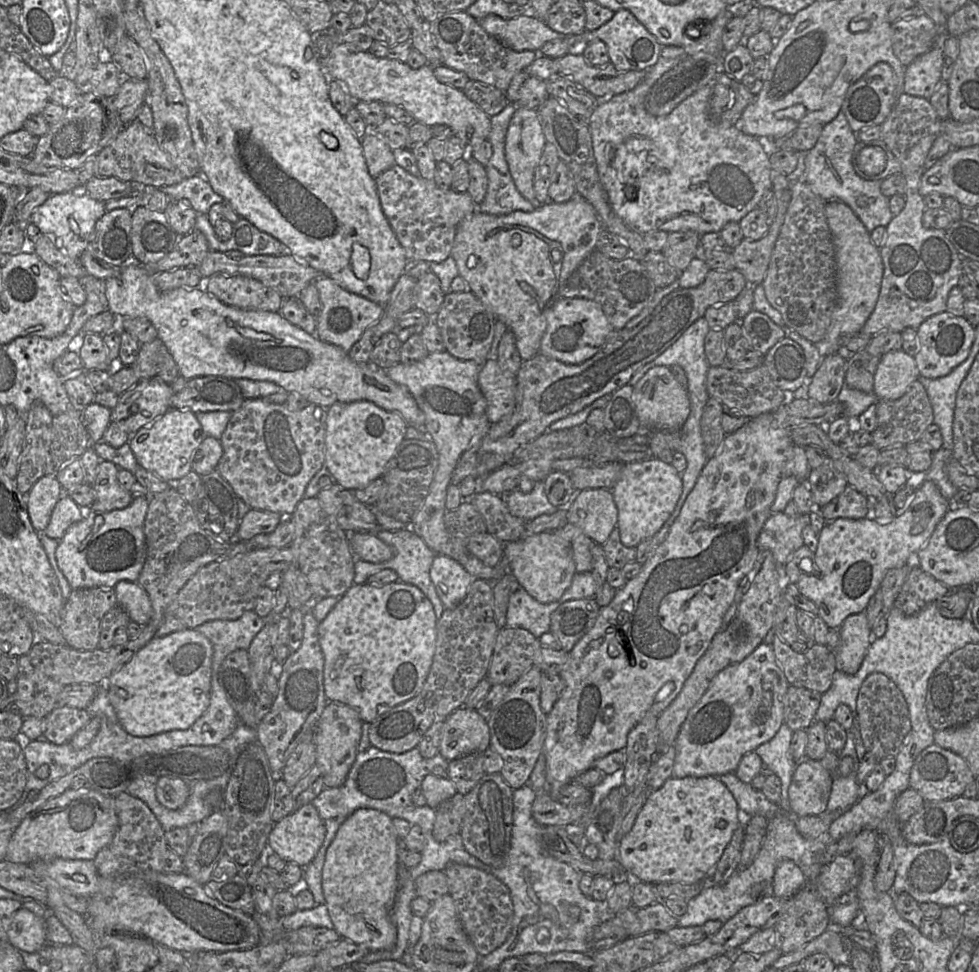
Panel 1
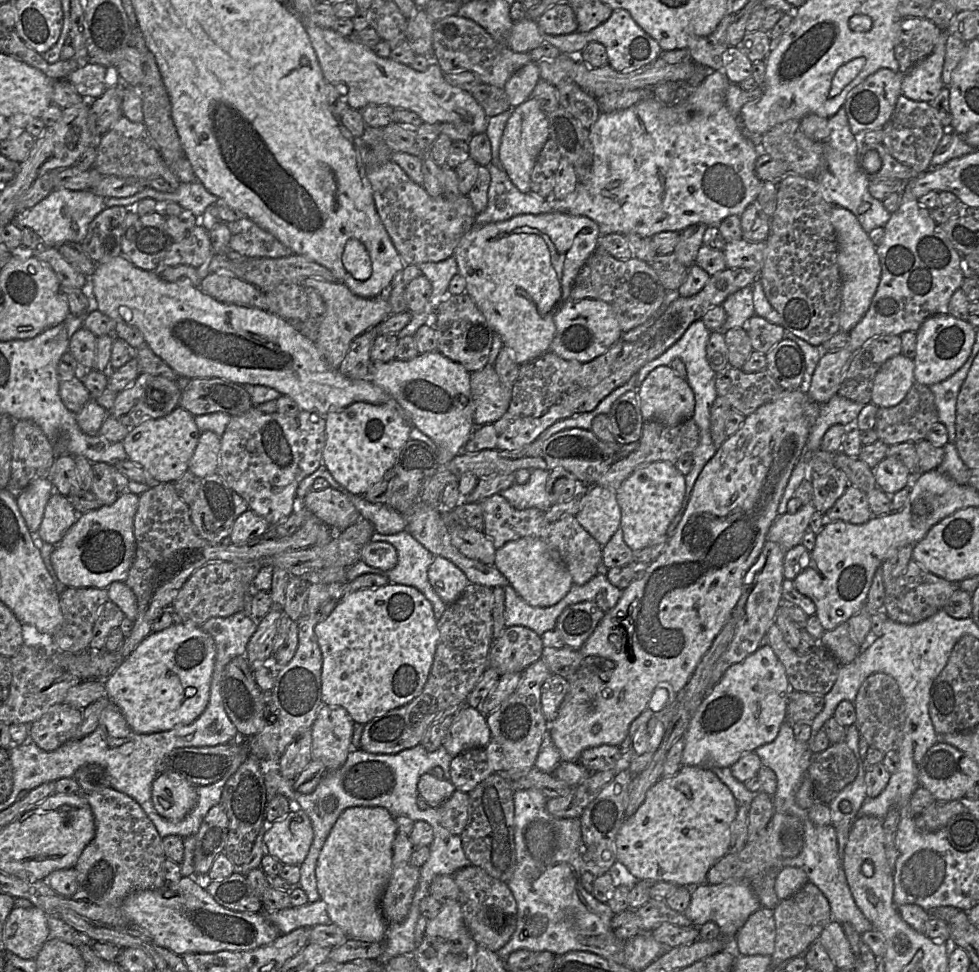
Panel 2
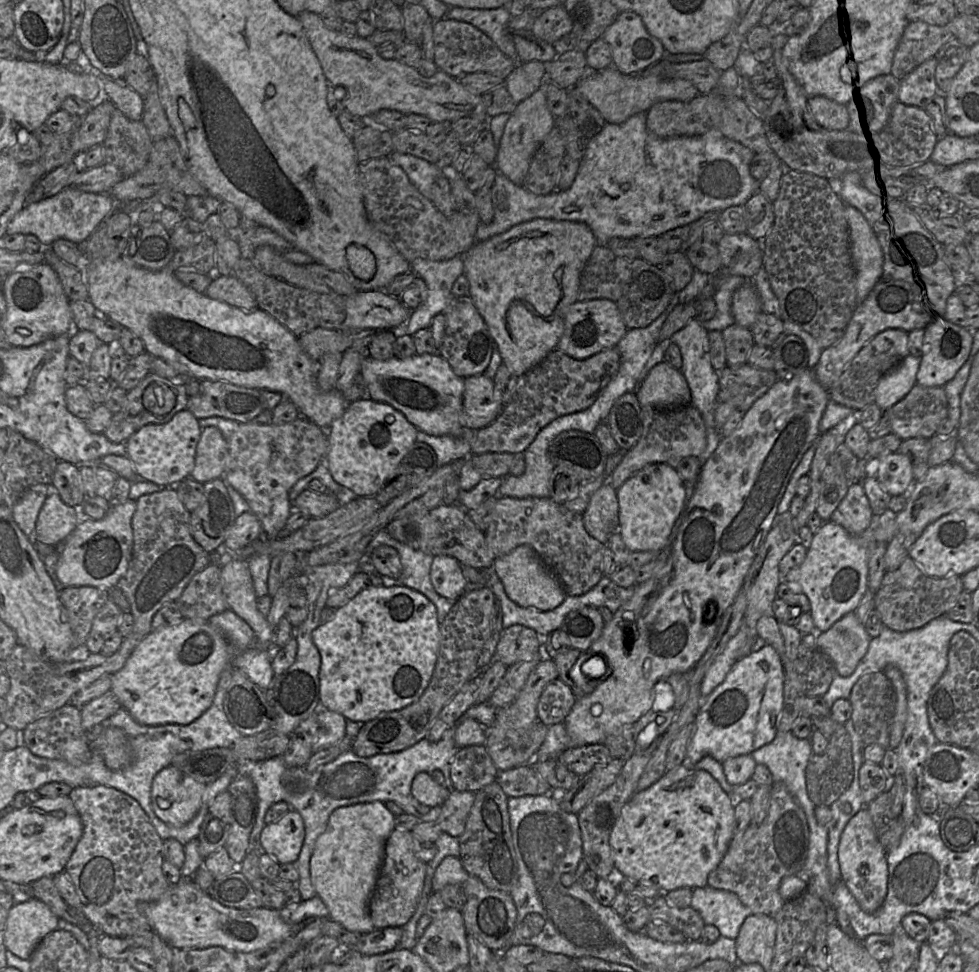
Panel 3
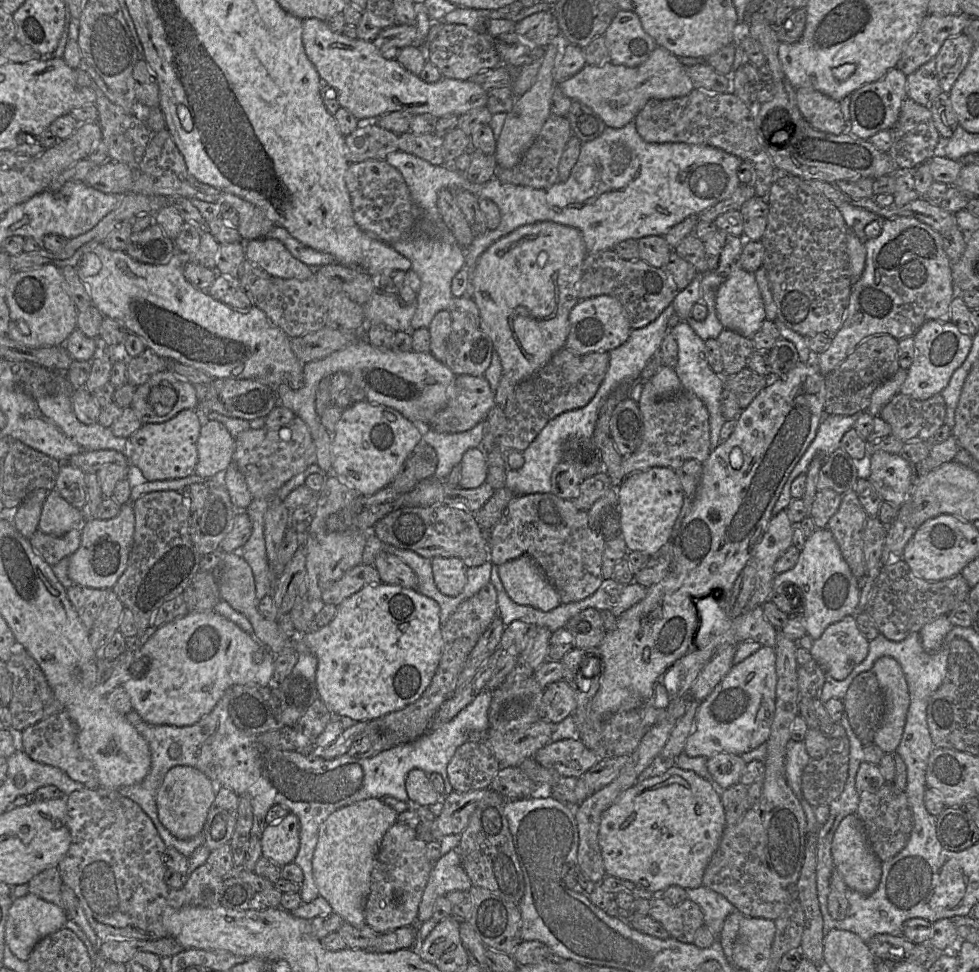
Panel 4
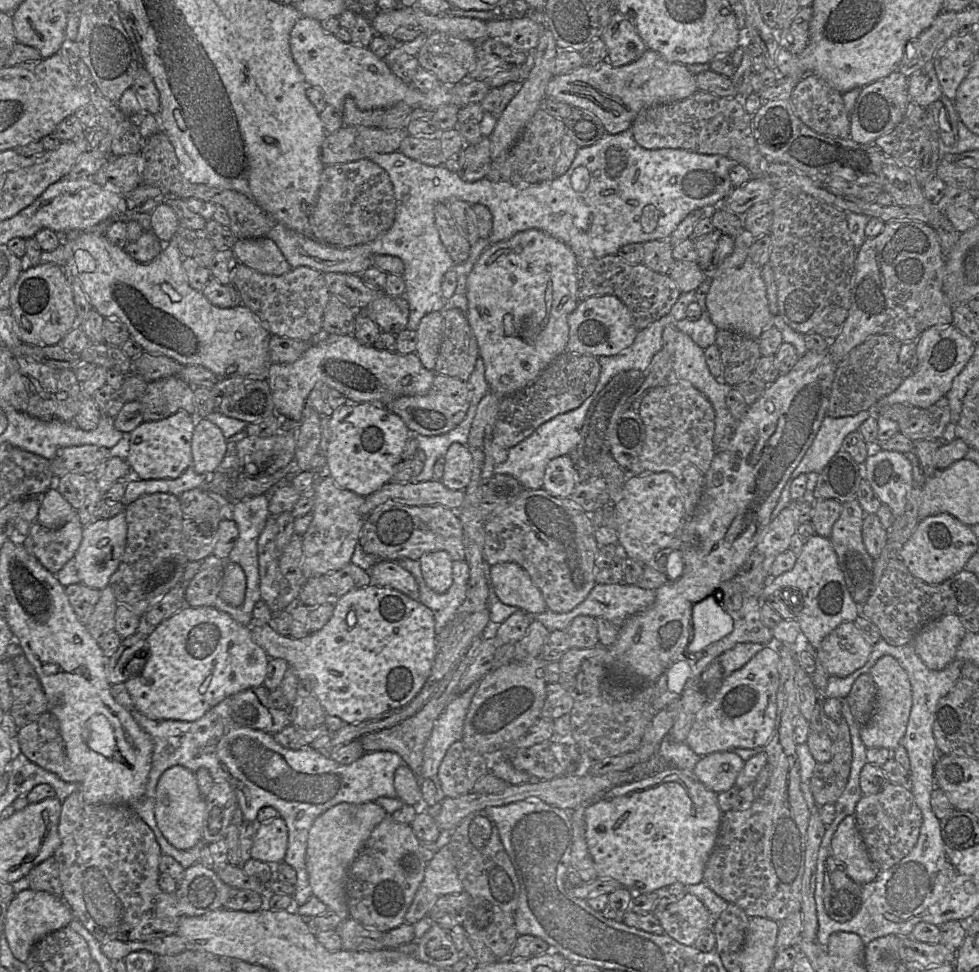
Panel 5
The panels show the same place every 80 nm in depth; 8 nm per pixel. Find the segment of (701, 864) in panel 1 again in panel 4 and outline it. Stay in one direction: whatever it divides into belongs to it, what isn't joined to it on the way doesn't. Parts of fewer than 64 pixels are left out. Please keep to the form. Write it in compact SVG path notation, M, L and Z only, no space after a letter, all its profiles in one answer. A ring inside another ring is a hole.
M675 765L664 773L645 780L638 780L623 791L616 801L602 814L598 841L606 874L629 880L639 888L661 895L672 885L685 889L703 885L705 869L717 850L723 831L727 825L721 790L691 770Z

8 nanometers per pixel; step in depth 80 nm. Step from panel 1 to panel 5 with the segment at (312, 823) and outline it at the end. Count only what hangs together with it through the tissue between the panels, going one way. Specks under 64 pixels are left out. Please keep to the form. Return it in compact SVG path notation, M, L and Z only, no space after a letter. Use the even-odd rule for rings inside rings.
M283 818L258 824L251 850L251 859L276 867L284 861L288 848L288 828Z

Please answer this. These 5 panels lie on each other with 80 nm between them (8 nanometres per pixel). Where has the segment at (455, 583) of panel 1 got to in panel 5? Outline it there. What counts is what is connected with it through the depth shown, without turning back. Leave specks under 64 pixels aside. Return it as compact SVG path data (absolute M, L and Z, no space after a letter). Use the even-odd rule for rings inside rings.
M446 551L423 554L418 560L426 584L436 593L445 593L453 583L453 559Z

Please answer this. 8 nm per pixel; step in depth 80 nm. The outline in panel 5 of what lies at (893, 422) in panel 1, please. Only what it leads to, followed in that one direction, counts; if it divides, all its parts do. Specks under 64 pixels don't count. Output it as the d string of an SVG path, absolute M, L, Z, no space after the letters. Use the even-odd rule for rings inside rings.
M946 396L941 397L927 408L919 408L908 403L883 406L878 411L899 426L899 432L910 440L937 440L950 422L950 406Z

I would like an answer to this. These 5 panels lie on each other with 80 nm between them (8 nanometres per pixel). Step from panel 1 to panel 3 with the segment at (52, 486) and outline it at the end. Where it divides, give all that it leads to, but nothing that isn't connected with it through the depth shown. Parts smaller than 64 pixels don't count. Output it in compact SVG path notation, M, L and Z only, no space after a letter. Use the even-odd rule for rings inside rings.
M33 485L11 508L14 521L27 537L36 533L36 521L48 495L48 485Z

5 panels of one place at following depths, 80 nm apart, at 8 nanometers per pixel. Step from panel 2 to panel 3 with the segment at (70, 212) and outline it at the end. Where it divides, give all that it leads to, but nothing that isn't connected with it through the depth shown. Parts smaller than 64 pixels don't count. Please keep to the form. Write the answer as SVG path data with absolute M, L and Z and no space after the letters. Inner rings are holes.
M67 186L51 197L26 204L9 222L6 234L35 235L43 247L49 247L58 239L79 244L95 231L110 211L114 212L114 201L110 194L84 192Z

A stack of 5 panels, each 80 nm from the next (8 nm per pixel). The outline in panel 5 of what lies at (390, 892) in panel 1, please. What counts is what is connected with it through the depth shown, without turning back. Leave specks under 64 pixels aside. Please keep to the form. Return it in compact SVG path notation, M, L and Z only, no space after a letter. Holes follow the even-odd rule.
M376 802L340 803L321 814L310 829L306 867L312 893L343 919L350 917L346 897L349 867L359 855L373 829L387 816L390 815Z

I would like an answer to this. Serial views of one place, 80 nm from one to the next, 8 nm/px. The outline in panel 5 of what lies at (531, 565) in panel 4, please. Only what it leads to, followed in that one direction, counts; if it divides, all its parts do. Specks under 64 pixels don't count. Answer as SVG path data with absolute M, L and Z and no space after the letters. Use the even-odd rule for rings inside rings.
M504 562L492 566L490 585L492 591L506 605L517 607L528 614L539 614L547 610L540 590L533 584L529 574L516 563Z

